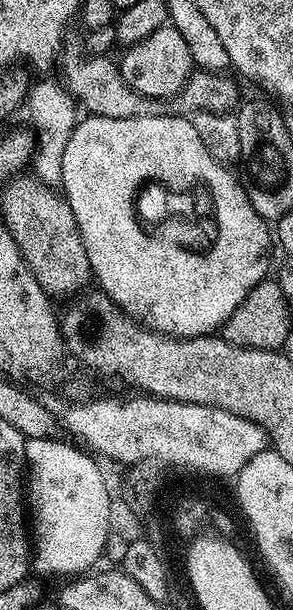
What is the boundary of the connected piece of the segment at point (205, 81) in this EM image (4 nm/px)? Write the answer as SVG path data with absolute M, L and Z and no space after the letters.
M88 55L86 59L75 60L68 66L65 87L77 101L78 107L80 109L88 108L86 111L93 116L104 116L105 118L145 118L146 116L169 115L190 117L196 112L231 112L241 100L239 88L230 80L230 75L221 72L204 72L202 70L192 71L191 76L185 82L185 86L170 100L151 100L147 96L137 94L137 90L133 90L123 81L123 76L119 73L118 63L110 55Z

